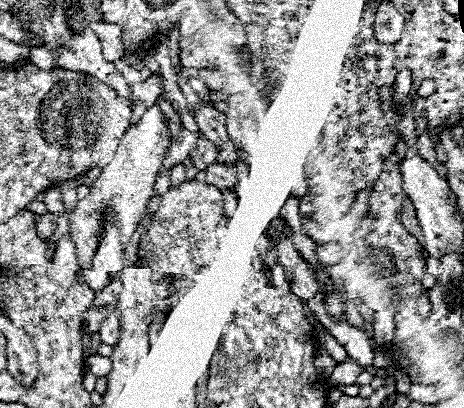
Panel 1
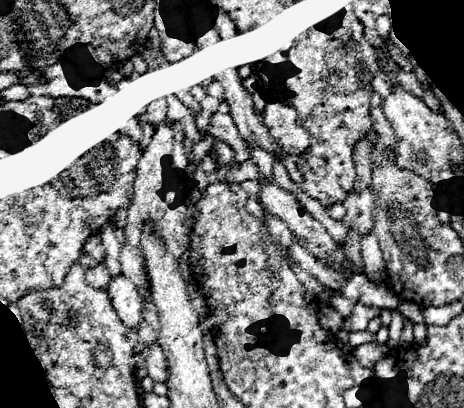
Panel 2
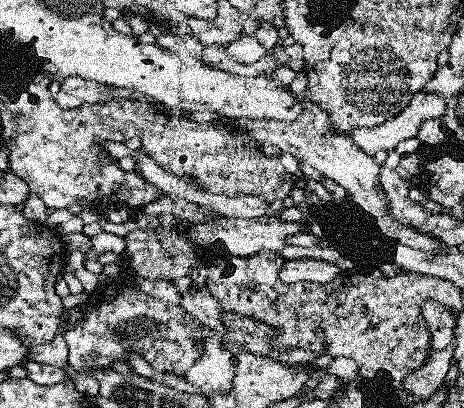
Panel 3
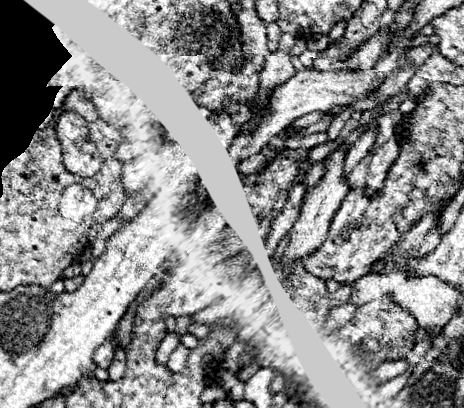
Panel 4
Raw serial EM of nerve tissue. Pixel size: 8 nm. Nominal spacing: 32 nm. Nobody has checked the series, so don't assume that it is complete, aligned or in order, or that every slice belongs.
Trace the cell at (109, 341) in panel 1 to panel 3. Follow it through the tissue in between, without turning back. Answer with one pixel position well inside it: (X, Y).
(177, 44)

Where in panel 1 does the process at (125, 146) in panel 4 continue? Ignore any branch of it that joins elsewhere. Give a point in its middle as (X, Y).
(45, 226)

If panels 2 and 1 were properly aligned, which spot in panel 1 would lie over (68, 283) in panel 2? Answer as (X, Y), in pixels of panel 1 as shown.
(15, 223)

